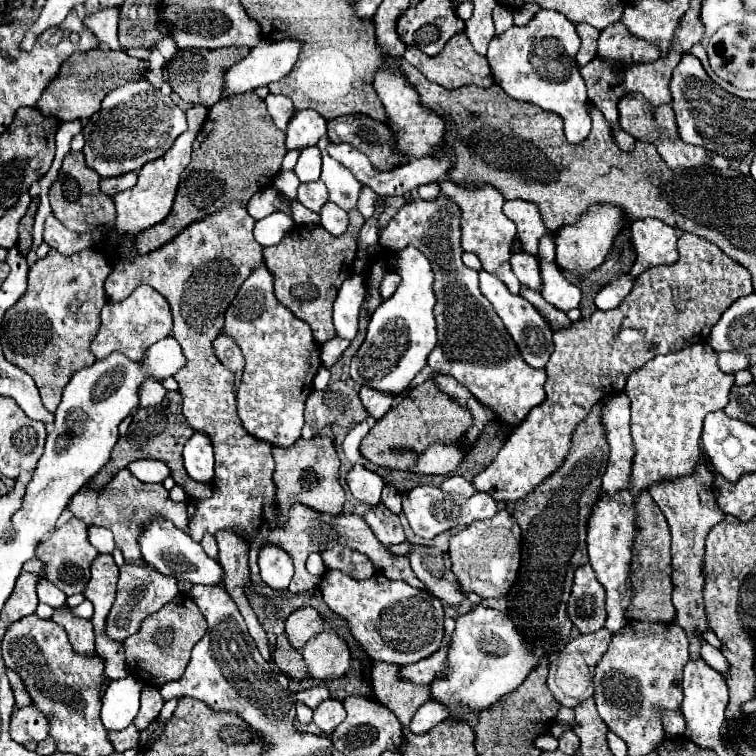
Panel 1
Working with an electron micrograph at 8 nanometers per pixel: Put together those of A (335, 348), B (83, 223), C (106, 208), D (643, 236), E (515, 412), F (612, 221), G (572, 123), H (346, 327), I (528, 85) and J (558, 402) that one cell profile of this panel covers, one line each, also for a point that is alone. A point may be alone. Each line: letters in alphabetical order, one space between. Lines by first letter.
A
B C
D
E
F
G I
H
J

